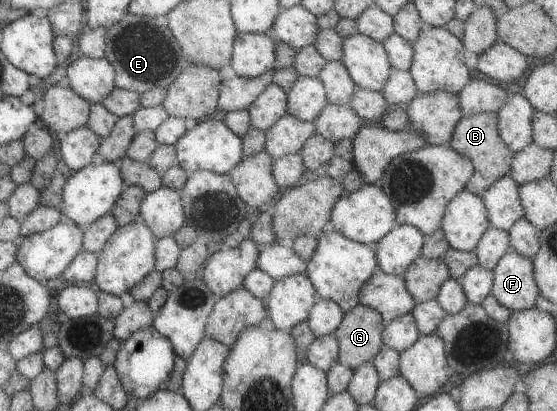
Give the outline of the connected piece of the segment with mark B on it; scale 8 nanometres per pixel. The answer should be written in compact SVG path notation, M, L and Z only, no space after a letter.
M482 112L475 115L462 116L449 139L449 148L467 157L473 167L473 175L469 177L464 190L481 197L483 191L508 173L514 153L499 138L497 133L497 117L495 113Z

